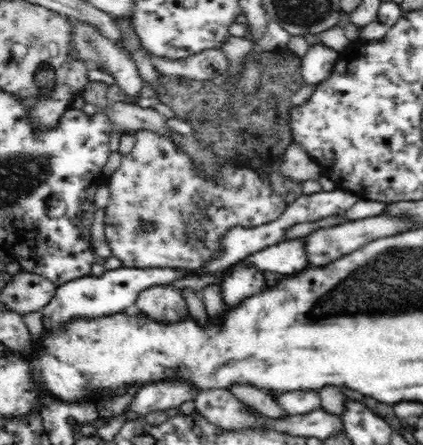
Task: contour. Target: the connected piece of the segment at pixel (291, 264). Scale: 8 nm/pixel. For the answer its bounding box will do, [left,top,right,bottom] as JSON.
[239,238,310,274]

